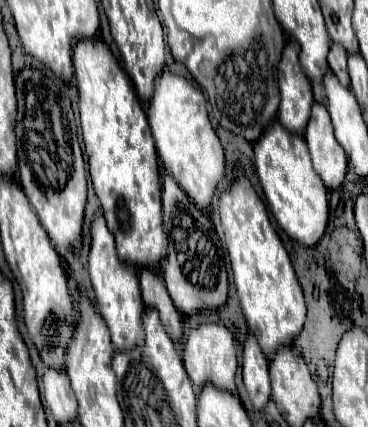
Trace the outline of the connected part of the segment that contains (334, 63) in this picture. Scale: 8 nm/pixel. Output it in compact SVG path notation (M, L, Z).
M331 43L329 51L329 67L337 75L337 79L349 87L349 73L347 73L347 51L343 47L337 47L337 43Z

